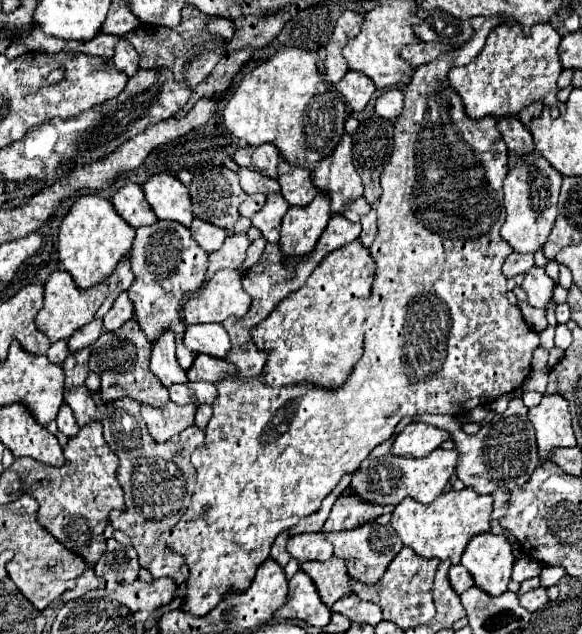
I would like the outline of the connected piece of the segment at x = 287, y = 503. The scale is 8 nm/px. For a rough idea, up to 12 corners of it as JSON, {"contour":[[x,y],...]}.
{"contour":[[416,68],[342,388],[222,380],[182,610],[244,592],[402,418],[520,388],[508,150]]}

